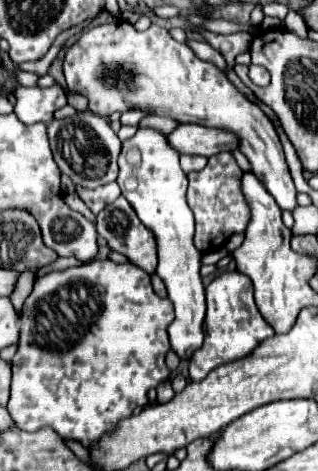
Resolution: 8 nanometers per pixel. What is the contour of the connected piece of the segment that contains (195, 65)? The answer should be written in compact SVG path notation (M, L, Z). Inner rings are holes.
M111 21L105 25L97 25L85 31L67 49L63 61L63 73L67 87L77 93L85 93L85 97L89 99L89 111L97 115L109 117L115 111L123 113L127 109L147 109L155 115L173 117L181 123L197 123L237 133L241 137L241 152L251 161L253 174L265 185L275 203L283 211L293 211L297 207L297 191L271 119L259 109L259 105L251 103L235 85L231 85L223 71L219 71L213 63L201 61L191 47L177 43L167 29L151 25L147 31L137 31L127 21Z

